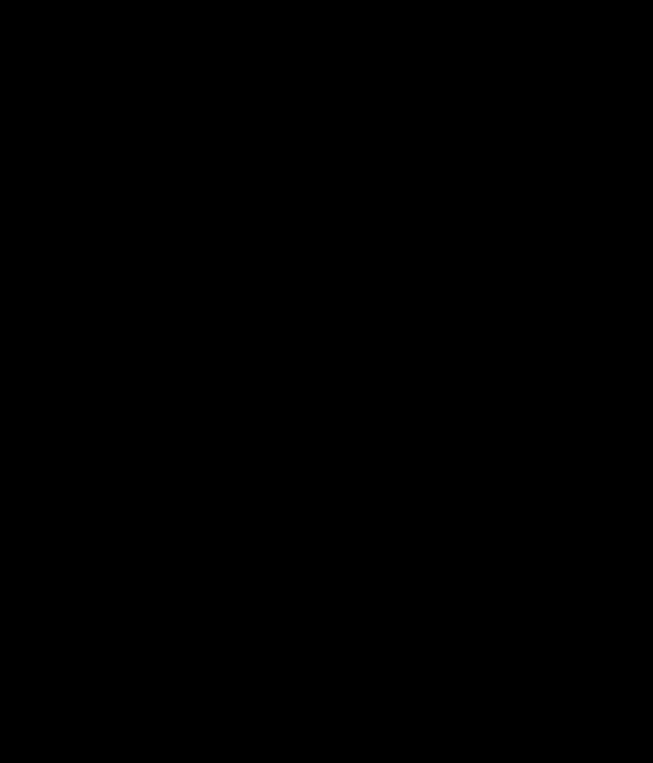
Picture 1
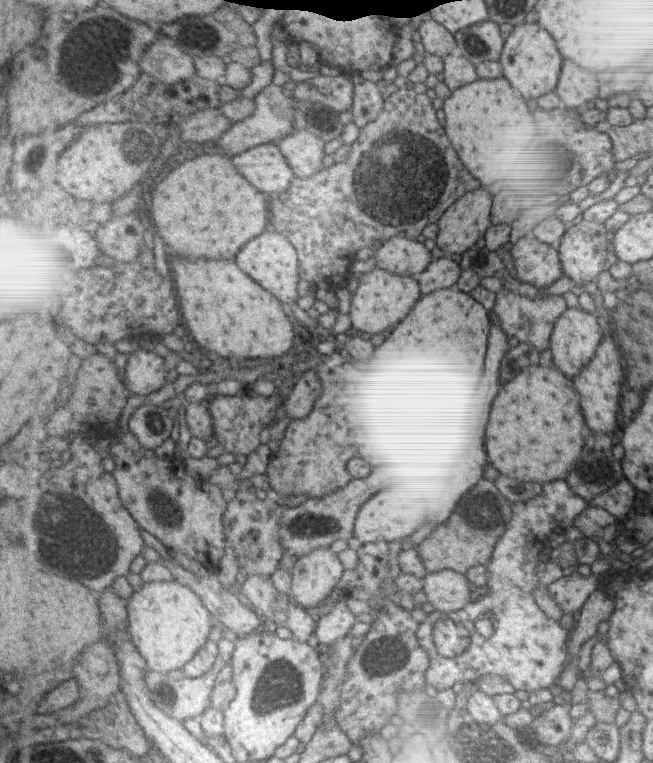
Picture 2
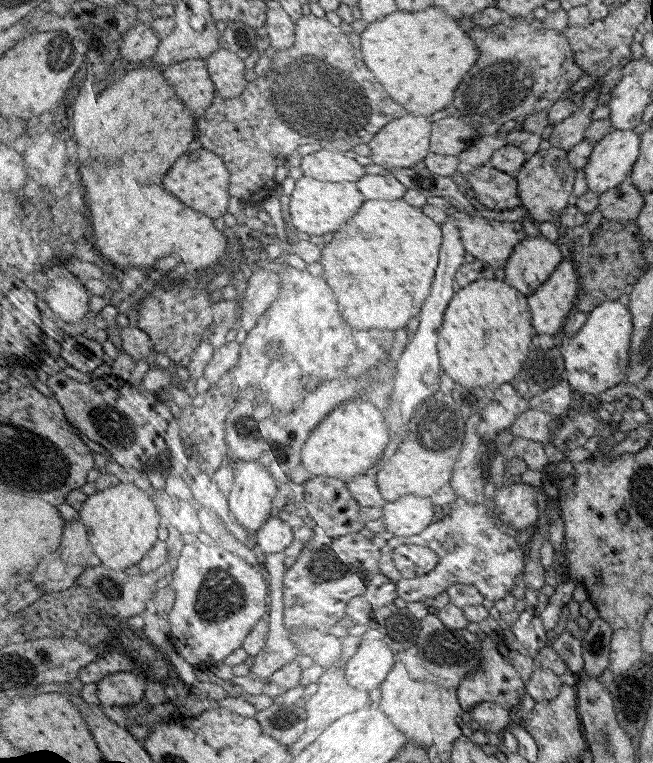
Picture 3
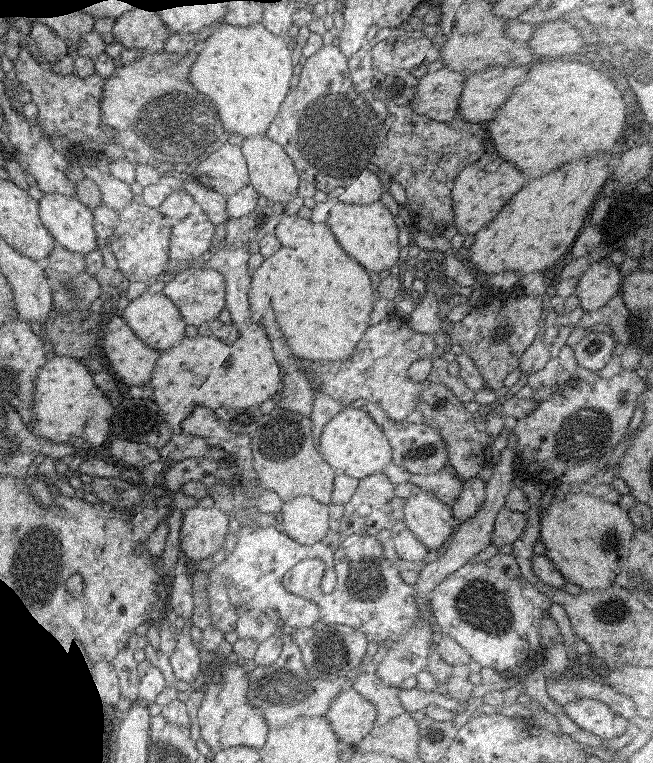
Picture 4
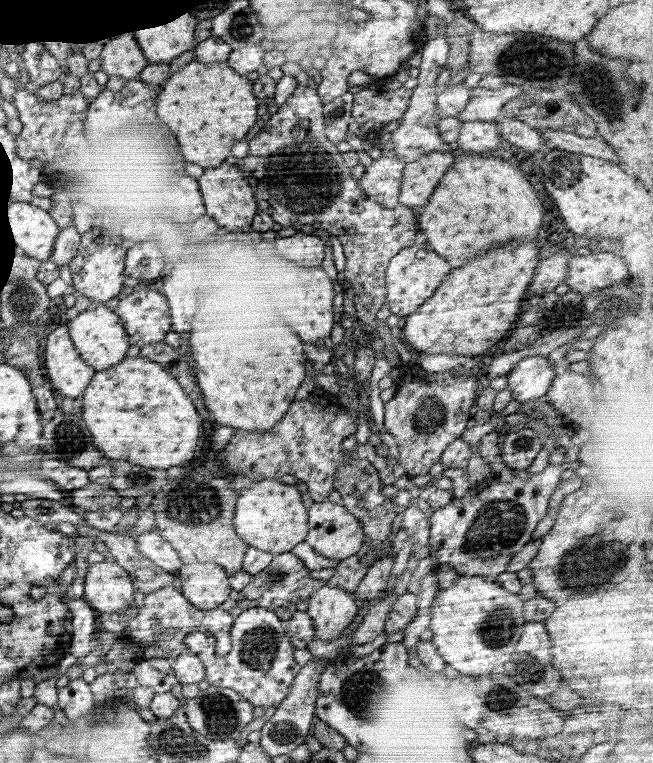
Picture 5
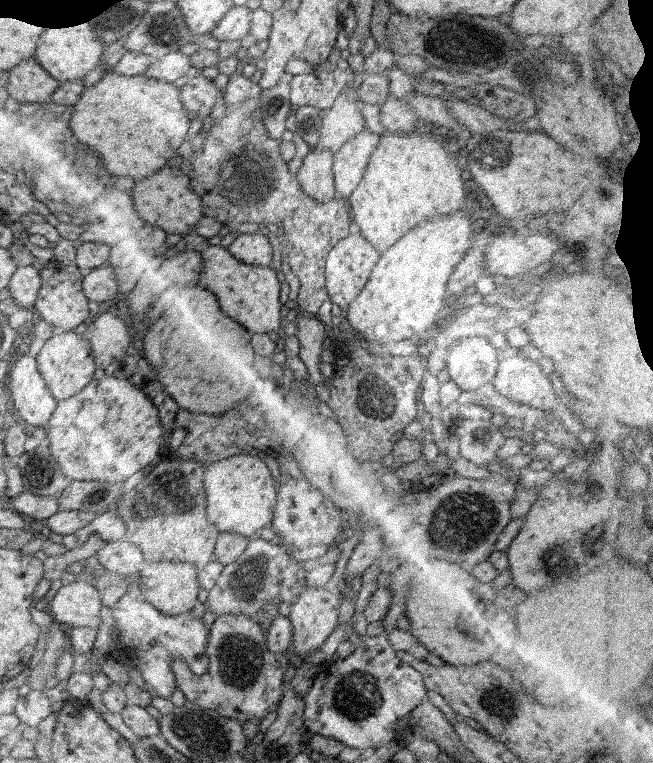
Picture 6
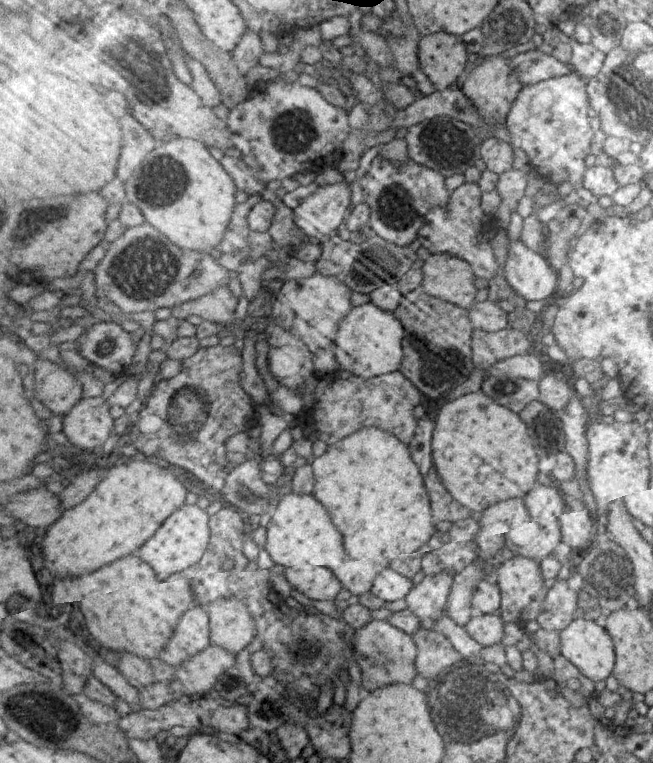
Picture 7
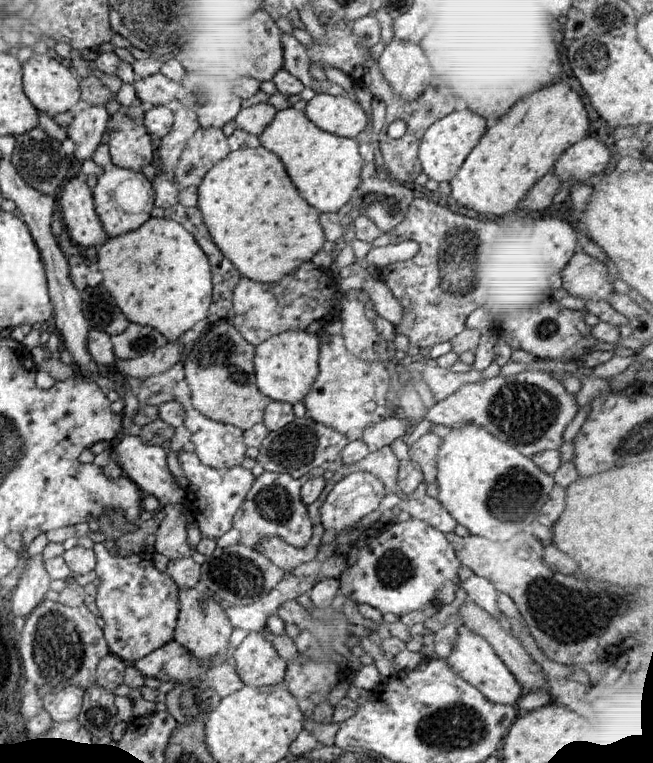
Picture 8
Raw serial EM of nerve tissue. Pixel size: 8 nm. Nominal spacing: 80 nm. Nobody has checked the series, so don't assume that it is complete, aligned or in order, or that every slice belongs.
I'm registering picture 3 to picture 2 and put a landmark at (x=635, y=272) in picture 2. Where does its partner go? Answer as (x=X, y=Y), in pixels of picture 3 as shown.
(x=600, y=204)

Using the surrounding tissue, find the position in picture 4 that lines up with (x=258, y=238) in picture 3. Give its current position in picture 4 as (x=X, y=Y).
(x=433, y=267)

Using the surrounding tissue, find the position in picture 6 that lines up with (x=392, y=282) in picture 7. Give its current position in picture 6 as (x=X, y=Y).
(x=227, y=564)

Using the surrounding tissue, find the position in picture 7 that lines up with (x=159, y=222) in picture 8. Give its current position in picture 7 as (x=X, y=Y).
(x=475, y=507)

